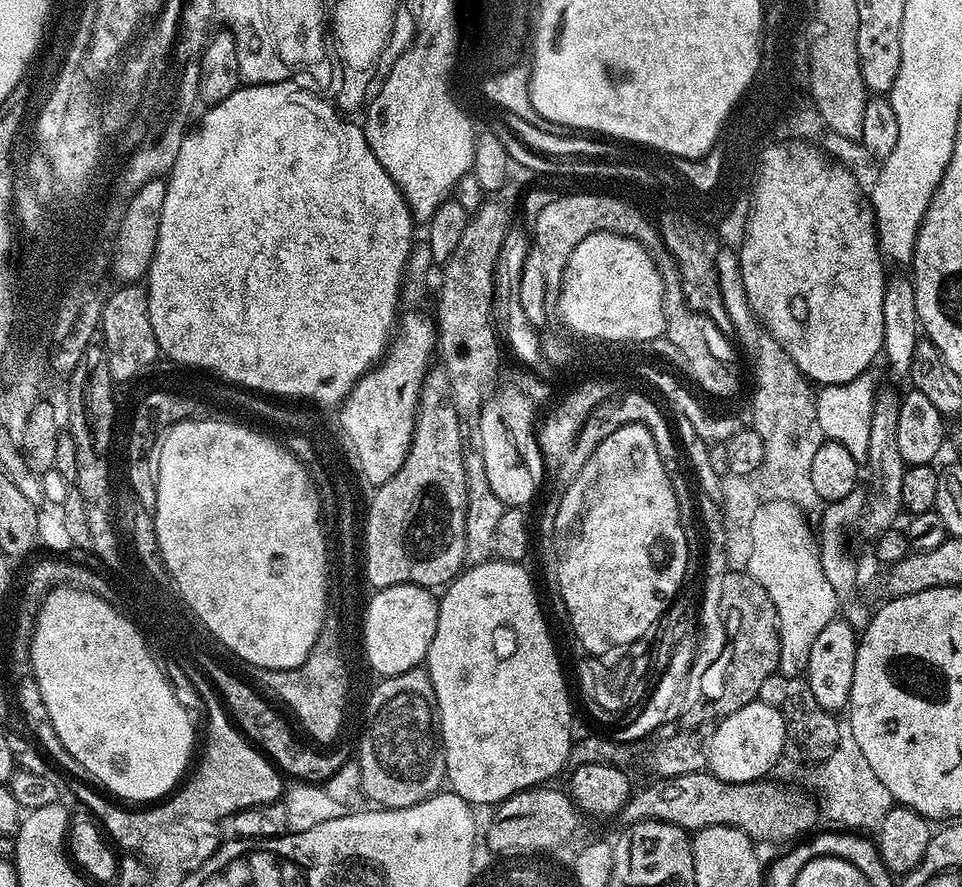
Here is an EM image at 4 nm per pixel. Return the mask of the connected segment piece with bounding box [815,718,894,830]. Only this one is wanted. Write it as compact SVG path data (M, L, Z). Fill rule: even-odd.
M847 718L838 723L838 738L834 754L818 765L816 771L816 792L818 797L818 812L821 817L829 820L829 825L840 830L879 829L882 818L894 806L890 790L882 786L878 774L870 770L870 762L862 758L858 746L854 742L854 730Z

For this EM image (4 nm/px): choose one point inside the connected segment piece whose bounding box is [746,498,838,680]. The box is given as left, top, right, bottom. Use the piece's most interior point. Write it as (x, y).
(784, 559)

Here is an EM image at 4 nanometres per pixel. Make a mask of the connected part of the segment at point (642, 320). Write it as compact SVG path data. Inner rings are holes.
M615 230L595 232L574 246L568 263L564 266L560 288L562 304L559 317L575 330L582 330L584 334L594 333L600 337L645 336L650 342L656 342L656 339L665 335L663 278L652 261L652 252L628 236L619 236Z

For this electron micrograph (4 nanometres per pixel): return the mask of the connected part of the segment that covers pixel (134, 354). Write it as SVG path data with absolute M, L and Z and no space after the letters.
M131 282L117 290L98 312L98 328L104 331L104 358L113 381L135 381L135 374L141 364L147 364L155 352L152 328L148 327L147 311L148 294L139 283Z

